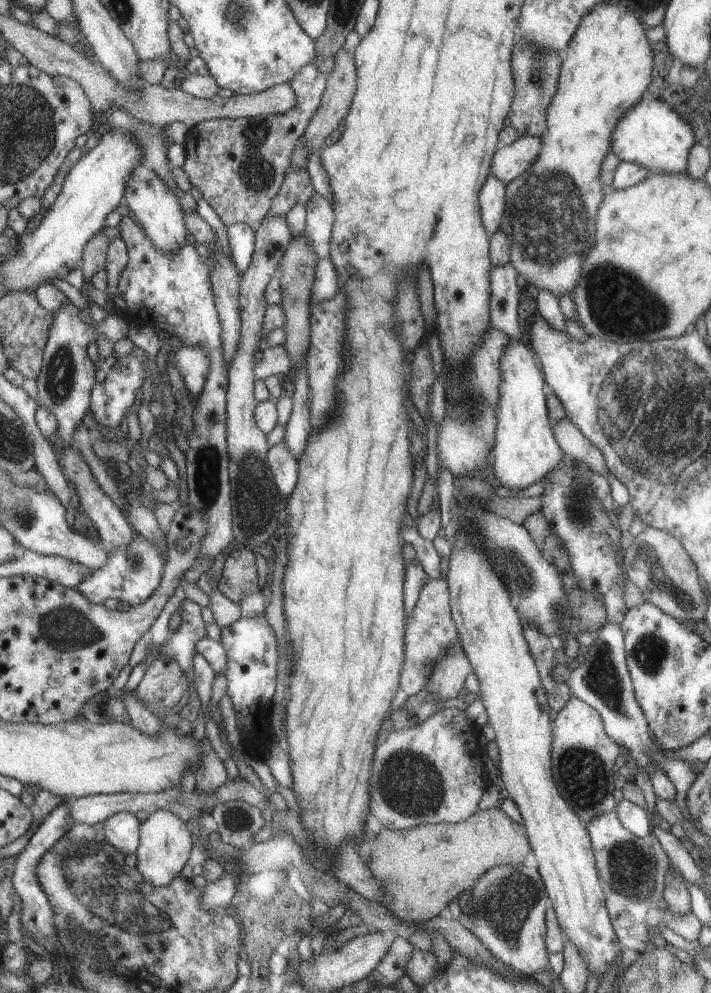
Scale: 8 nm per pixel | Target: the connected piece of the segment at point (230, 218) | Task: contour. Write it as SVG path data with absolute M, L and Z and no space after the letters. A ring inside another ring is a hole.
M311 63L301 66L288 80L288 85L295 94L295 103L286 113L234 119L219 117L201 121L187 129L183 142L186 157L180 168L185 172L190 186L200 191L200 196L216 212L226 228L235 223L245 223L255 230L266 219L274 196L281 190L287 167L290 167L290 156L295 143L301 138L320 106L322 92L326 87L326 76L326 73L319 72Z

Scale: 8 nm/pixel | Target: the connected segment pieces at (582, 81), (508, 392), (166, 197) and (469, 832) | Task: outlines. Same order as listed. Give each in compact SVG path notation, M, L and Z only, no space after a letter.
M603 1L582 16L564 50L558 88L546 108L546 131L540 138L542 149L523 174L506 184L505 208L499 229L510 239L509 262L537 290L543 289L557 296L571 294L587 251L596 242L597 210L606 194L600 178L602 160L609 154L611 134L617 122L638 102L651 80L653 54L641 23L638 15L621 1Z
M509 338L509 346L499 362L501 386L495 408L497 426L491 468L494 469L497 484L509 490L521 490L562 464L564 452L561 446L557 446L558 442L555 442L556 438L553 438L549 428L543 394L544 376L541 376L535 359L523 341Z
M141 164L135 167L127 179L124 203L132 212L133 220L141 224L144 233L160 251L174 251L183 246L186 227L183 226L184 216L181 216L181 208L177 204L175 194L158 173L145 170L145 166Z
M499 807L479 809L479 812L459 824L425 823L398 831L381 827L371 843L370 858L366 866L382 886L384 896L379 902L396 916L398 922L404 920L413 924L422 923L431 917L444 914L445 906L464 890L471 889L473 882L489 868L504 864L519 866L525 863L530 844L523 827L511 820Z

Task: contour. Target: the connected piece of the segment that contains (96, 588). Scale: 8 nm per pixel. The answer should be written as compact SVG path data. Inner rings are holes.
M135 533L126 545L114 547L106 566L92 572L92 575L78 584L77 590L90 601L102 605L106 598L123 600L128 606L141 604L159 584L164 560L160 550L143 535Z

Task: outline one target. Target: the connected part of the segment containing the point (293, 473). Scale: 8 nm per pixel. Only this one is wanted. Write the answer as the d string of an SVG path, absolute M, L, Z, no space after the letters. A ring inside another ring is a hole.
M280 441L270 446L266 452L266 464L274 475L274 483L279 494L287 498L287 494L295 486L298 475L296 458L287 450L286 444Z

